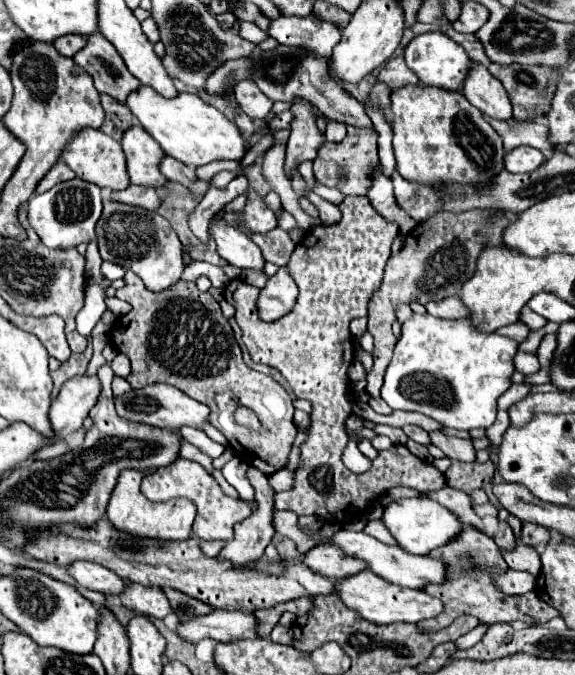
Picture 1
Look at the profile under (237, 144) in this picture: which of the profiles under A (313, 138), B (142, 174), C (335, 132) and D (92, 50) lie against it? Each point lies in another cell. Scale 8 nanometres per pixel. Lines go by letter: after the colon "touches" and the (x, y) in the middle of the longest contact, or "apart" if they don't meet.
A: apart
B: touches (152, 138)
C: apart
D: touches (130, 93)

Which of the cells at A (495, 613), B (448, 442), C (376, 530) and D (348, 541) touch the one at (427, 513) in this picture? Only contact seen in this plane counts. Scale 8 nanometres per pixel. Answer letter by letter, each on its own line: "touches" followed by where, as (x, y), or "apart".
A: touches (447, 542)
B: apart
C: touches (389, 531)
D: touches (411, 553)

